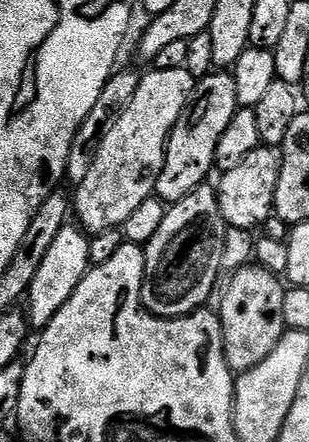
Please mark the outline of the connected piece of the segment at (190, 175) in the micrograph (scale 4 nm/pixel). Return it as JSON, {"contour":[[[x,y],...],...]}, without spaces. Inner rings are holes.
{"contour":[[[210,72],[207,77],[196,79],[189,102],[183,108],[175,128],[165,145],[165,163],[157,181],[155,197],[160,202],[172,204],[191,196],[195,188],[206,185],[209,173],[214,173],[215,148],[219,136],[238,112],[235,82],[232,73]]]}

